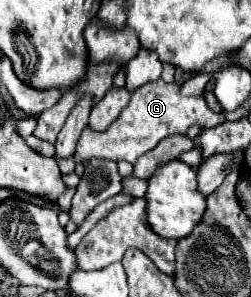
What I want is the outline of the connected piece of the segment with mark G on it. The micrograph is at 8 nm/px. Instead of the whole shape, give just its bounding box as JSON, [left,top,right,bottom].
[75,80,225,162]

